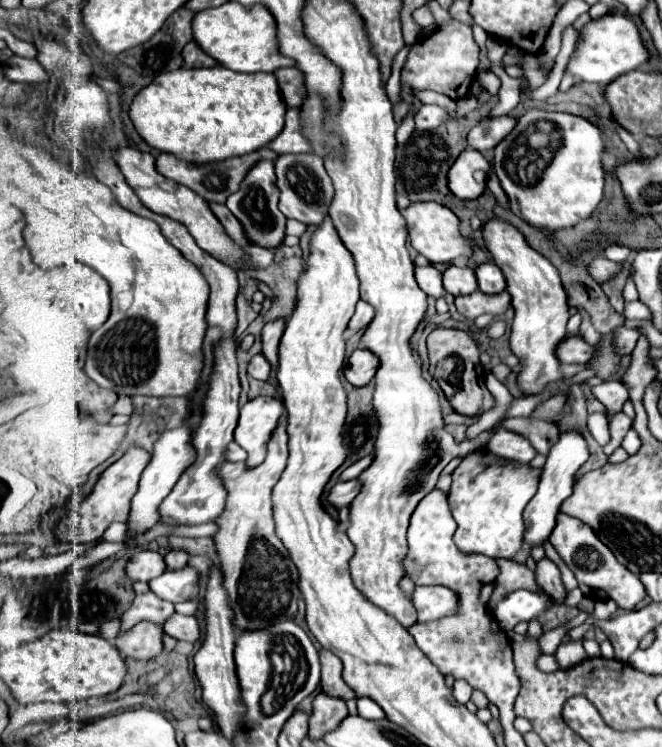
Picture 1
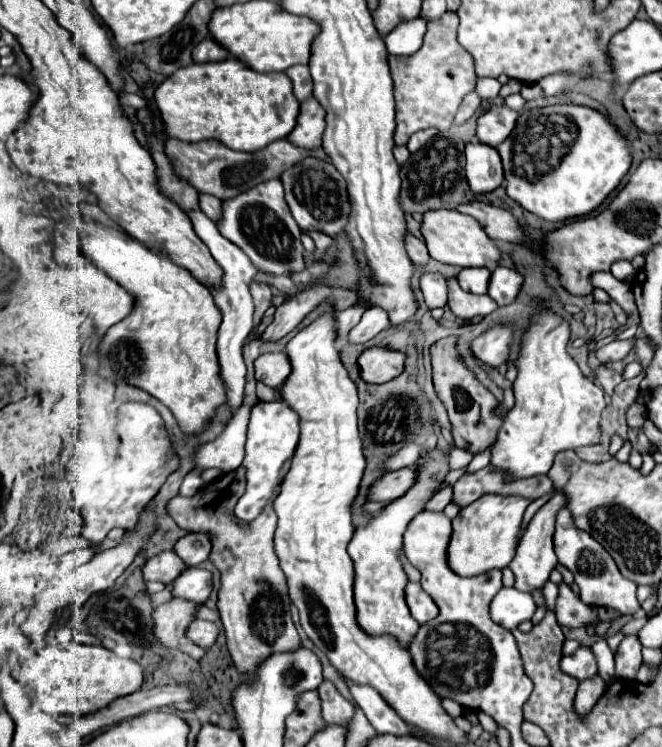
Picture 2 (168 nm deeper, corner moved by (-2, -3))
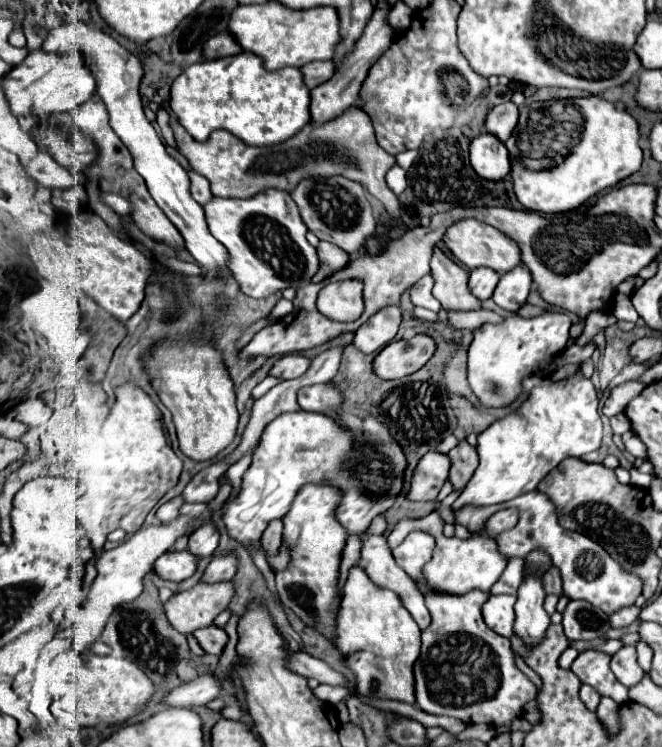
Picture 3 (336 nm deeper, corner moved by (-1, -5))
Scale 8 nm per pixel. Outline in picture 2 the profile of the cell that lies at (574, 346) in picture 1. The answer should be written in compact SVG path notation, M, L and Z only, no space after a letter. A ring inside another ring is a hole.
M635 339L611 341L609 345L605 345L605 347L601 347L599 351L595 351L595 355L599 357L601 363L611 363L611 361L625 359L633 349L635 349Z

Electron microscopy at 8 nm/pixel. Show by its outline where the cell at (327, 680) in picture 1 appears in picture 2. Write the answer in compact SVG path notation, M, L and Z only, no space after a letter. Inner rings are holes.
M323 681L317 691L323 701L323 719L333 725L341 725L343 729L349 731L349 723L353 719L355 707L347 699L343 699L329 681Z

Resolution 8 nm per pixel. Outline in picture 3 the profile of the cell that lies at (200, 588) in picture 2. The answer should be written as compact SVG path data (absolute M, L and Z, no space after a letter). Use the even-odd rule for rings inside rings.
M222 555L214 557L210 565L206 567L200 583L220 583L220 581L230 581L236 573L236 557L232 555Z

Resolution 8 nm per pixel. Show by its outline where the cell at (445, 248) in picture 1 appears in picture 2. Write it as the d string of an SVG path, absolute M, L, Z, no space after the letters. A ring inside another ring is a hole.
M453 209L427 211L427 215L423 217L421 233L425 237L429 255L441 263L449 263L457 267L485 267L489 271L493 271L499 265L501 249L483 231L481 223L469 215L463 215Z

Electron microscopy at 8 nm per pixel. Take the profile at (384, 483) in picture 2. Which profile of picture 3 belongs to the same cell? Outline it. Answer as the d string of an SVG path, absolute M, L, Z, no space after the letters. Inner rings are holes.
M428 451L412 473L412 483L408 491L410 501L436 501L450 469L448 455L438 451Z

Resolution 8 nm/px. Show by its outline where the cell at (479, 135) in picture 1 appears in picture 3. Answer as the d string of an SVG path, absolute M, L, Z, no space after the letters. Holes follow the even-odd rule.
M508 101L508 103L496 105L488 113L484 127L488 133L492 133L494 137L498 137L504 143L510 137L516 123L518 123L518 107L512 101Z

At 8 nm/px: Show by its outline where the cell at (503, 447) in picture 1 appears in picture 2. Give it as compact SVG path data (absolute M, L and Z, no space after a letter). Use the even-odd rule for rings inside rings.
M541 311L523 337L521 353L517 359L519 375L513 383L515 407L503 417L503 425L497 433L497 441L491 447L491 461L489 461L495 469L505 473L505 481L545 475L551 469L553 459L559 451L567 449L575 451L577 447L601 443L601 413L605 409L605 399L603 399L605 393L591 379L587 379L577 367L577 363L567 355L565 351L567 341L569 341L567 321L549 311Z

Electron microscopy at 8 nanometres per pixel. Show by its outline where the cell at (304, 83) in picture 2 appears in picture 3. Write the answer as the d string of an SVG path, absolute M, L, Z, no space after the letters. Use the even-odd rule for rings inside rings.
M312 61L302 67L302 75L306 77L306 85L314 89L316 85L328 81L334 75L334 63L332 61Z

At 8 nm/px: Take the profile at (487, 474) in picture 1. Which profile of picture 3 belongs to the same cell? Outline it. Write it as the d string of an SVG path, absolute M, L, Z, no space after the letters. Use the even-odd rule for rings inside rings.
M500 509L498 513L494 513L486 525L478 531L472 533L468 539L458 539L458 537L444 537L443 526L444 521L437 511L433 511L428 516L419 520L402 520L387 537L387 543L391 550L401 543L406 535L412 530L419 529L422 531L430 531L436 537L436 549L432 555L432 561L424 565L424 575L426 575L426 585L430 589L436 591L444 591L444 593L468 593L472 589L480 589L480 591L490 591L490 587L500 579L502 571L508 565L508 559L502 557L500 549L498 549L498 541L496 535L504 533L508 529L512 529L518 523L518 511L516 509Z

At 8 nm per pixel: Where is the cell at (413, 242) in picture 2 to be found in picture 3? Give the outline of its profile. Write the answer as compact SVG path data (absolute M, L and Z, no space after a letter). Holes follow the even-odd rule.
M350 107L344 115L324 125L306 125L302 127L302 131L290 137L290 141L284 141L282 145L270 145L270 147L244 145L240 139L236 139L228 131L214 131L208 137L208 141L200 143L200 141L194 141L184 131L184 127L176 121L174 115L170 117L170 127L174 131L178 151L190 161L190 167L196 173L200 173L202 177L210 181L212 193L216 197L246 199L268 187L292 191L302 177L342 175L362 183L376 199L384 203L390 217L394 219L400 217L401 206L398 195L384 181L386 171L396 163L396 159L388 155L376 143L370 117L356 107L354 109Z

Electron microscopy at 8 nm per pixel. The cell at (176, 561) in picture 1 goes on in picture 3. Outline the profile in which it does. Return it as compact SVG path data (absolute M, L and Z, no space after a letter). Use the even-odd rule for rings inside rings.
M202 525L194 533L190 533L188 551L192 551L196 557L212 557L214 549L218 547L220 533L214 525Z

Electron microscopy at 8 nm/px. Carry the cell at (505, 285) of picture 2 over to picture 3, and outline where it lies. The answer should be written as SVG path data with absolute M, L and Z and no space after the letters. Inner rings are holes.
M516 267L510 273L504 273L492 295L494 303L506 311L516 313L526 303L526 297L530 291L530 279L532 279L530 271L522 267Z

